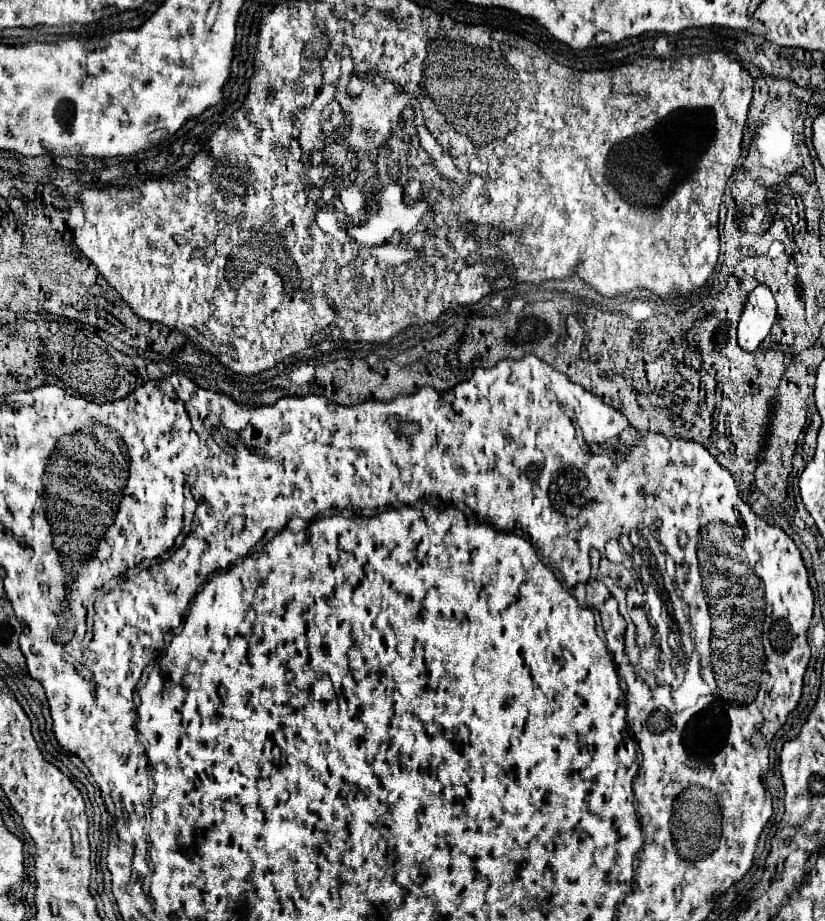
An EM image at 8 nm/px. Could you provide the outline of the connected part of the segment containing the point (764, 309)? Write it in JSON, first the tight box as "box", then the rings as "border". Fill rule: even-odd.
{"box":[738,285,776,351],"border":[[[758,285],[744,305],[740,323],[738,323],[738,345],[744,351],[756,351],[758,345],[770,333],[772,323],[776,321],[776,301],[772,291],[766,285]]]}

